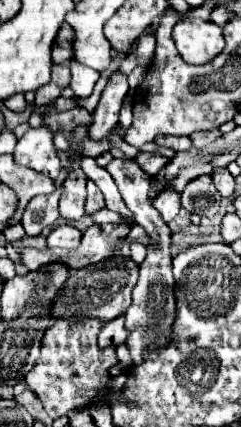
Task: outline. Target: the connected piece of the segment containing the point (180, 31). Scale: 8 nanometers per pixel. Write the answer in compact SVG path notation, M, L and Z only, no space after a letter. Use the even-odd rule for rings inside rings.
M180 20L172 30L178 54L188 64L204 64L224 50L222 28L210 20Z

